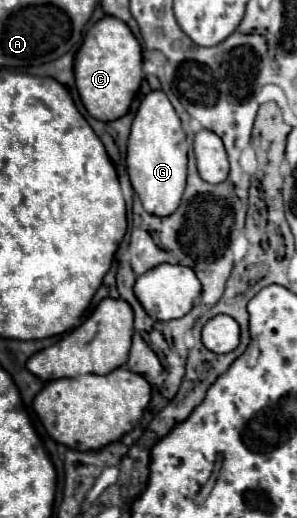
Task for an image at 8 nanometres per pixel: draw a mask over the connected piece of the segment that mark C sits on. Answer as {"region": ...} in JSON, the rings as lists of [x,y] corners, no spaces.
{"region":[[[105,16],[93,24],[75,56],[75,80],[87,112],[97,120],[117,120],[127,114],[143,80],[143,56],[137,38],[119,18]]]}

